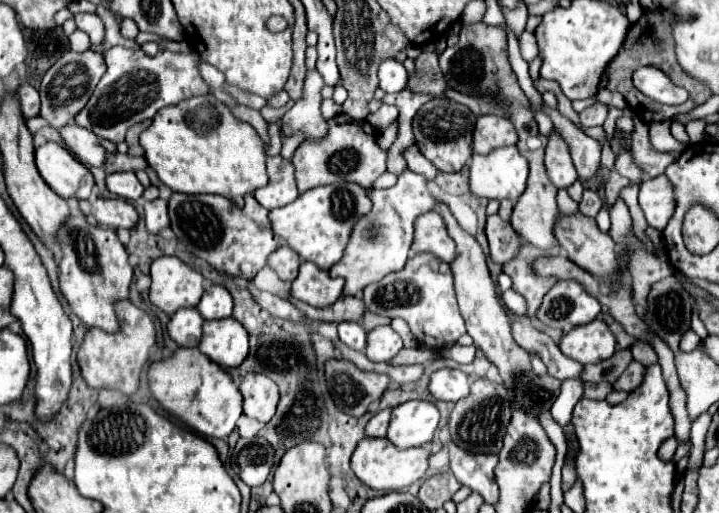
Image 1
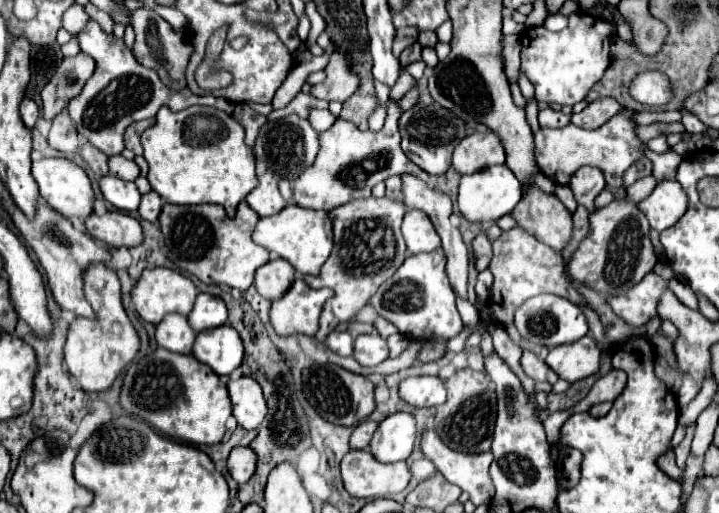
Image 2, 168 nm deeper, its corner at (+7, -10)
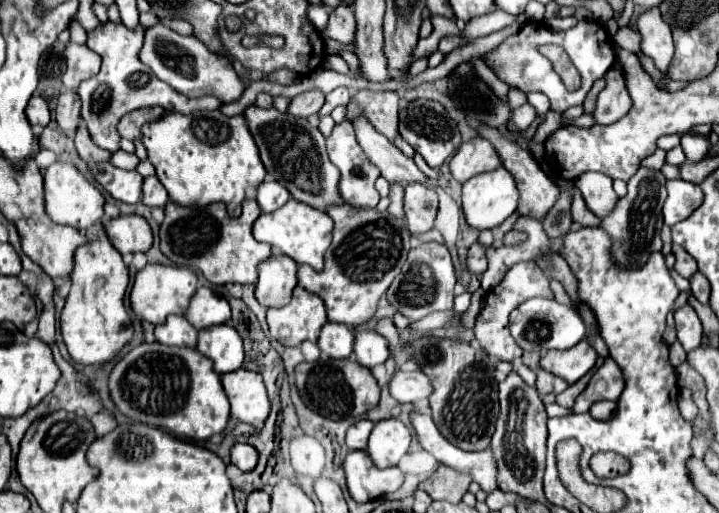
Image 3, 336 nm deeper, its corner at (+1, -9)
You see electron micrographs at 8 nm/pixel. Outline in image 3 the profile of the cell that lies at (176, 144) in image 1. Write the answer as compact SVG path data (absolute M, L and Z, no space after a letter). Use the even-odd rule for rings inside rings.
M168 111L160 121L142 127L142 143L150 163L156 167L156 177L166 187L170 199L182 207L202 207L220 201L232 217L238 217L246 187L258 187L266 175L242 115L226 117L220 111L182 115Z

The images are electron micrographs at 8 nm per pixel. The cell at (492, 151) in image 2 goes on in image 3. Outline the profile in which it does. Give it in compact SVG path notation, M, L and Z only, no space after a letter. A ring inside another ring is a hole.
M474 137L466 143L462 143L456 151L456 155L450 159L450 173L458 183L466 183L468 179L494 171L502 165L498 153L490 145L490 141L484 141L482 137Z

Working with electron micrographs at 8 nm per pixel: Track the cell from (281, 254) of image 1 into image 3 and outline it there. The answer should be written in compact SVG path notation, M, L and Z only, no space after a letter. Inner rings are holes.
M276 253L258 265L256 299L264 307L282 307L296 287L298 265L284 253Z

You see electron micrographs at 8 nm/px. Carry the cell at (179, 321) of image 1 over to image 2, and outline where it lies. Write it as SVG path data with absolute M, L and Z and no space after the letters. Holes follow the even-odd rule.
M168 314L162 318L162 322L156 326L156 342L158 346L178 352L178 354L190 354L194 346L196 332L192 326L188 326L188 320L180 314Z

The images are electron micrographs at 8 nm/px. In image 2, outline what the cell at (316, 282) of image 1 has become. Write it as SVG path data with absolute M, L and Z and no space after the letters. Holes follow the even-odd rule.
M298 276L288 288L288 292L272 302L270 322L280 336L314 336L318 330L320 312L328 298L332 298L332 290L314 290L304 282L304 278Z

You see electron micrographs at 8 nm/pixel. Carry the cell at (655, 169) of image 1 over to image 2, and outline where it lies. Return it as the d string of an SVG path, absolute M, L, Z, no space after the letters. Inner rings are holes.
M646 148L646 158L652 160L652 176L656 180L672 180L676 176L676 168L682 162L682 156L678 156L674 150L668 150L666 154L656 154Z

